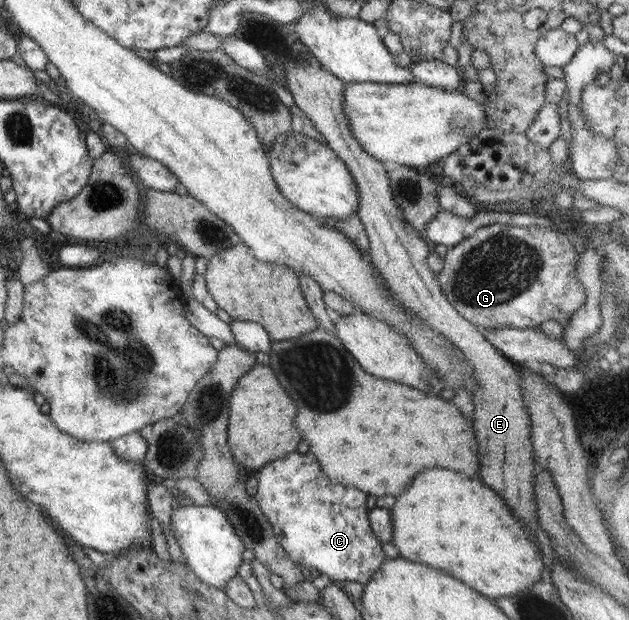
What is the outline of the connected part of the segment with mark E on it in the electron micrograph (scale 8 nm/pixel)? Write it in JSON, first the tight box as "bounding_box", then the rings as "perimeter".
{"bounding_box":[283,54,556,580],"perimeter":[[[311,54],[310,62],[301,63],[295,59],[285,61],[283,71],[285,71],[285,83],[287,89],[294,98],[294,104],[303,111],[303,113],[312,121],[315,129],[326,139],[325,144],[332,149],[337,157],[340,157],[347,166],[349,173],[353,176],[354,184],[357,185],[359,193],[359,211],[357,217],[363,223],[365,233],[368,236],[369,257],[375,269],[379,270],[380,275],[386,279],[393,297],[401,302],[412,314],[421,318],[425,325],[429,325],[431,331],[439,333],[443,339],[452,343],[452,346],[468,361],[472,376],[474,377],[473,401],[475,403],[475,429],[477,429],[477,449],[479,449],[479,479],[489,485],[493,491],[497,491],[505,503],[513,509],[515,515],[519,515],[519,521],[523,523],[525,529],[532,531],[534,541],[540,549],[542,560],[544,561],[543,579],[550,580],[552,563],[556,559],[554,545],[539,523],[536,516],[536,496],[534,491],[534,478],[537,461],[533,455],[534,446],[530,440],[530,413],[525,406],[524,392],[520,384],[520,373],[515,371],[513,362],[506,358],[498,349],[491,345],[490,341],[485,339],[483,333],[477,326],[473,325],[468,319],[465,319],[446,298],[441,289],[437,274],[428,267],[427,257],[431,254],[429,243],[423,238],[423,235],[413,228],[408,222],[405,222],[401,208],[395,204],[395,198],[391,194],[391,184],[389,183],[388,171],[385,170],[383,162],[371,157],[353,137],[346,120],[346,111],[343,107],[343,88],[346,85],[342,79],[335,77],[328,72],[316,57]]]}

